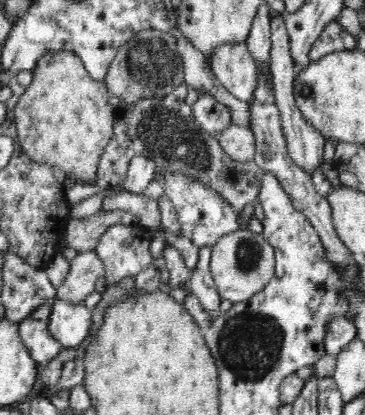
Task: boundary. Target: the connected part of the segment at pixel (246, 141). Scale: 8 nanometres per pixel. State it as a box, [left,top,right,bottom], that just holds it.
[217,125,256,162]

